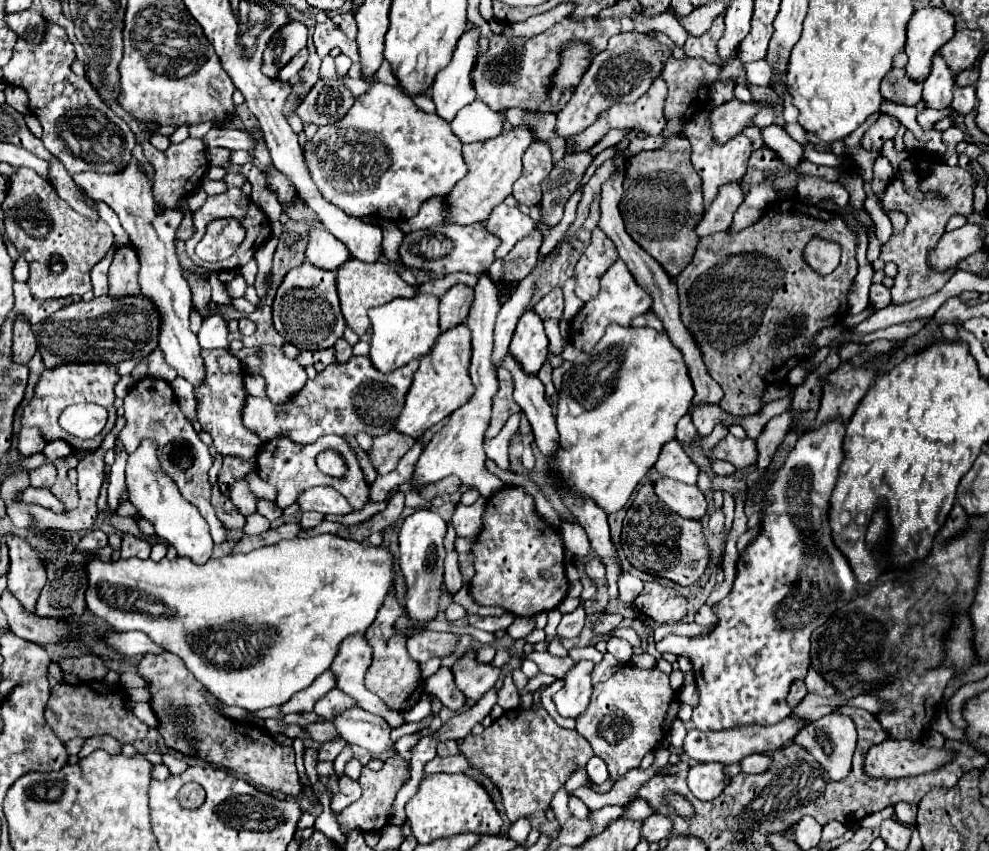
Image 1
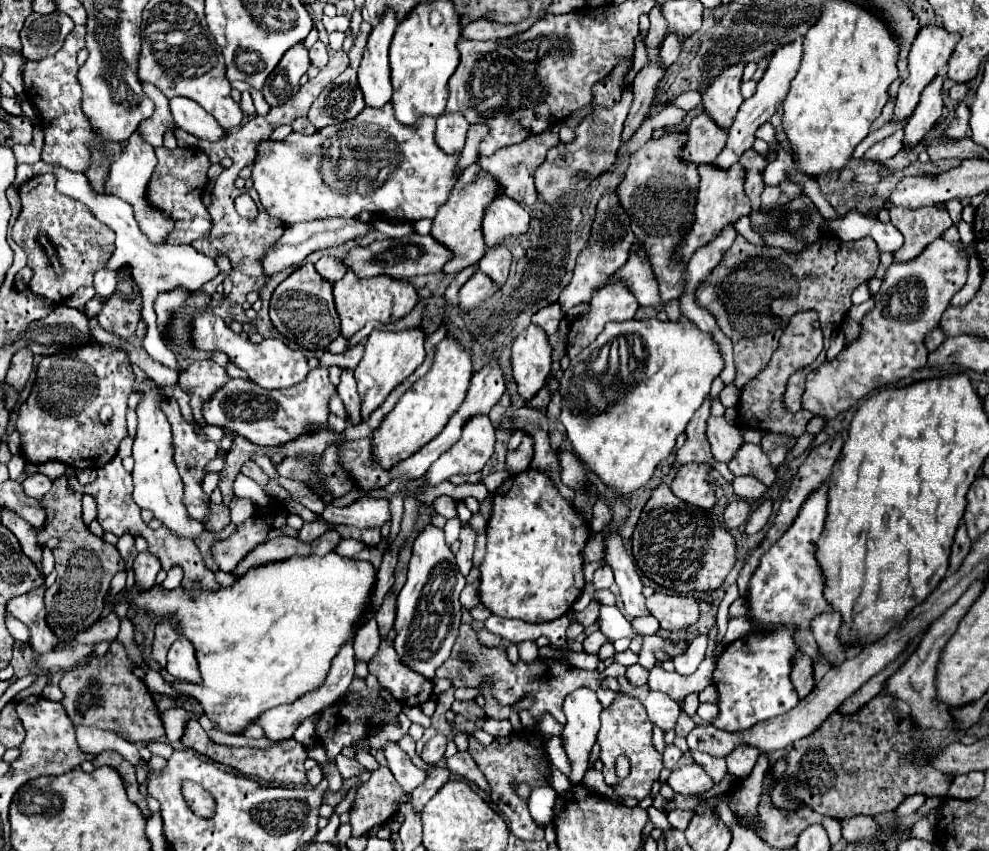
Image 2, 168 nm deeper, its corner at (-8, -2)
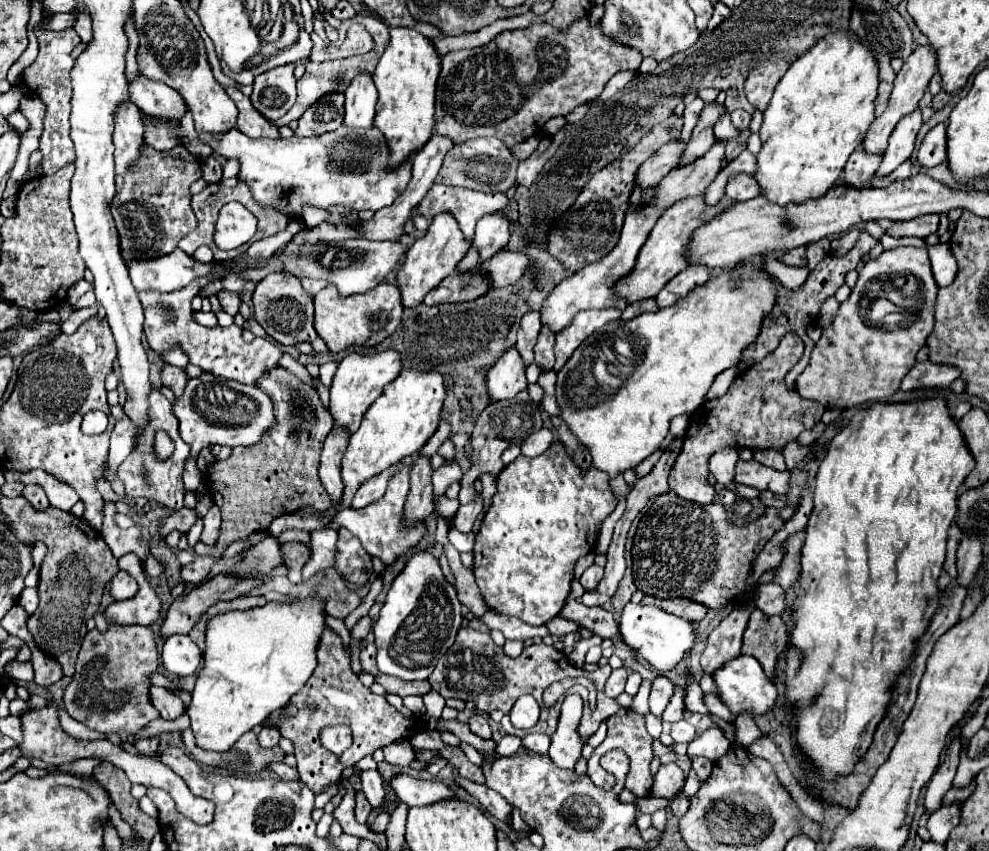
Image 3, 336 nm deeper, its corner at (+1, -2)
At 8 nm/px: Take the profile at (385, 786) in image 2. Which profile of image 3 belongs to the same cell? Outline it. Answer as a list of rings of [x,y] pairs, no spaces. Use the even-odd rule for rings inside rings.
[[[356,792],[356,808],[354,808],[354,812],[356,812],[356,820],[358,820],[360,824],[366,824],[368,814],[372,812],[372,806],[370,806],[370,802],[366,800],[364,792]]]

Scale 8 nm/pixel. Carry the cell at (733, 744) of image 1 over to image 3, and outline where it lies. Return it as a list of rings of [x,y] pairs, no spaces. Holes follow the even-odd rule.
[[[680,720],[680,722],[674,722],[672,724],[672,730],[670,730],[670,736],[674,742],[692,742],[696,738],[696,730],[692,724],[688,724],[686,720]]]

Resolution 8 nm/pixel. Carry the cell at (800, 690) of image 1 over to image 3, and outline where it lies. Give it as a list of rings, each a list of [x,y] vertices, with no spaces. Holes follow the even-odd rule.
[[[758,608],[752,610],[748,628],[744,632],[742,654],[754,656],[762,664],[770,680],[774,676],[776,660],[786,650],[786,646],[788,646],[788,628],[782,622],[782,618],[766,616]]]

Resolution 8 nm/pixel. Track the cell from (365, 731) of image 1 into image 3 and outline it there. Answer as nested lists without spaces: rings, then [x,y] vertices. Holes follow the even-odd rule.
[[[396,776],[392,780],[392,788],[396,796],[408,804],[408,806],[428,806],[442,800],[456,798],[452,788],[444,786],[442,782],[428,782],[428,780],[416,780],[410,776]]]

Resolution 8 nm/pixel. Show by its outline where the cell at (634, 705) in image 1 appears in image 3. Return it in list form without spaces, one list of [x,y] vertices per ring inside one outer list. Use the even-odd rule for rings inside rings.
[[[622,710],[614,716],[608,718],[608,736],[606,740],[594,750],[594,754],[590,756],[588,760],[588,778],[598,784],[598,776],[602,772],[598,760],[602,758],[602,754],[606,754],[608,750],[614,750],[614,748],[620,748],[628,754],[630,758],[630,772],[628,772],[628,778],[626,778],[626,790],[630,790],[636,798],[644,798],[648,796],[648,790],[652,786],[652,772],[650,772],[650,762],[652,762],[652,736],[646,732],[646,726],[644,726],[644,716],[642,714],[636,714],[634,710]]]

